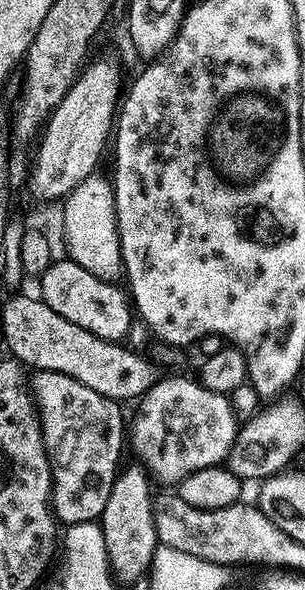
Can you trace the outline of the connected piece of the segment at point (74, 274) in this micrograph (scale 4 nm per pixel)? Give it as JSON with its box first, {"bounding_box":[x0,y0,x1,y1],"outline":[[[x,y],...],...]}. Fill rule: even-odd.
{"bounding_box":[39,259,135,342],"outline":[[[59,259],[54,260],[40,276],[39,282],[41,282],[42,292],[40,294],[44,303],[49,305],[55,313],[61,314],[61,317],[65,317],[71,323],[87,329],[87,331],[103,340],[113,342],[126,340],[125,337],[131,329],[131,323],[135,321],[135,313],[130,298],[122,286],[119,288],[117,287],[119,286],[118,284],[110,280],[96,277],[72,259],[65,259],[65,261],[59,261]]]}

